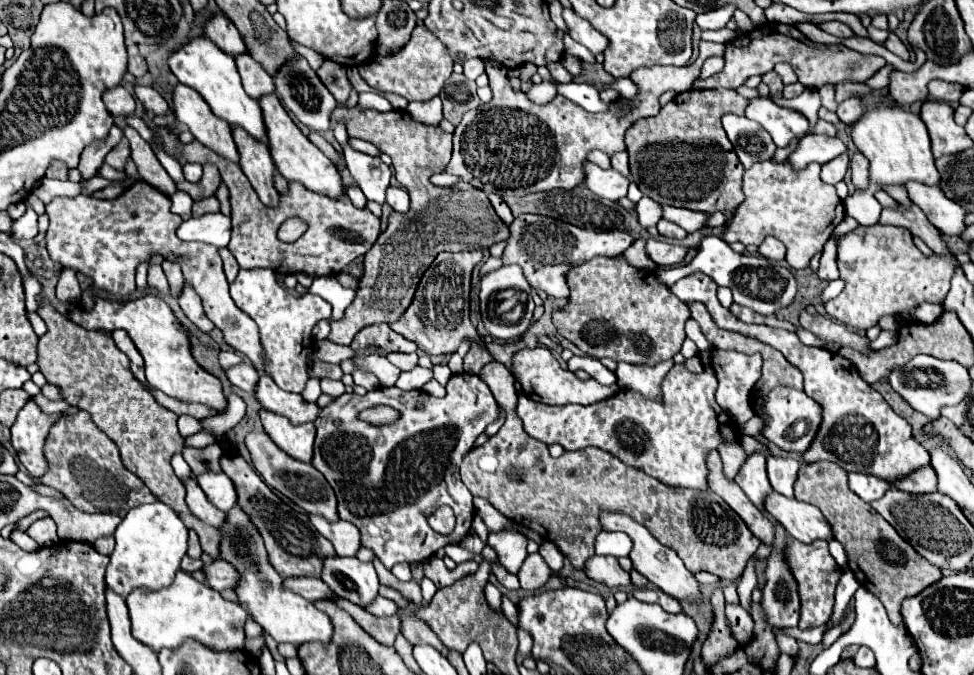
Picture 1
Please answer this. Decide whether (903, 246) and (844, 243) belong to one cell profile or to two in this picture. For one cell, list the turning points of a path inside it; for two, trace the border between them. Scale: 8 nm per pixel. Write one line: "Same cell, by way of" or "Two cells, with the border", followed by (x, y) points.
Same cell, by way of (898, 251)

